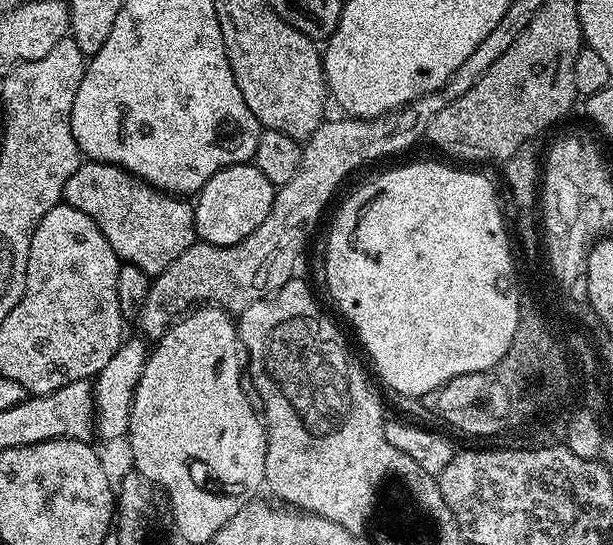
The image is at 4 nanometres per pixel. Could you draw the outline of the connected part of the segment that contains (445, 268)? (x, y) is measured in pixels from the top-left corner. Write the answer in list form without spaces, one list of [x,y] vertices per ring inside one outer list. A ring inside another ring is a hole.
[[[401,164],[398,168],[389,168],[386,172],[371,177],[366,184],[359,185],[342,202],[341,209],[329,228],[329,241],[325,244],[325,284],[329,287],[338,310],[353,323],[353,328],[357,331],[366,354],[373,359],[382,382],[401,396],[422,398],[429,391],[444,387],[451,379],[493,368],[507,354],[516,326],[519,325],[518,284],[509,245],[509,232],[501,217],[501,208],[497,205],[497,192],[487,177],[480,176],[477,172],[452,168],[449,164]]]

